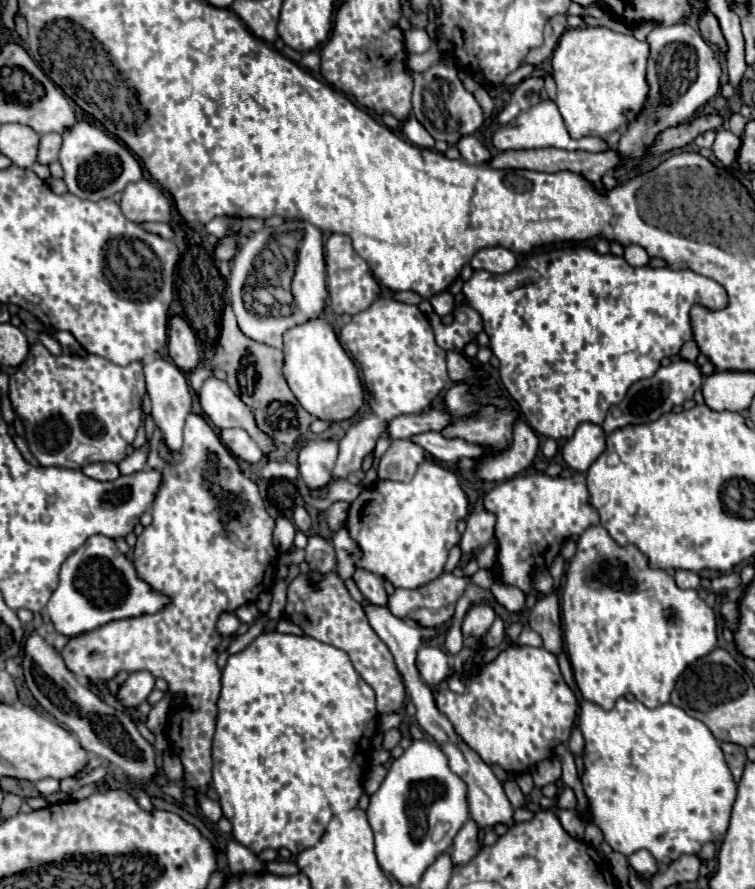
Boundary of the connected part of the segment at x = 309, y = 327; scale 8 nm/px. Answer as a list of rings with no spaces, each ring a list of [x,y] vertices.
[[[317,318],[307,324],[295,326],[285,332],[283,340],[285,340],[283,374],[299,404],[319,420],[341,422],[353,418],[365,400],[363,386],[353,360],[339,344],[327,320]]]

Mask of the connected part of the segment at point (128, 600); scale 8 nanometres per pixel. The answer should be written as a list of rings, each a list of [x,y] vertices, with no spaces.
[[[91,536],[61,564],[59,586],[51,594],[47,610],[57,632],[65,636],[77,636],[81,632],[95,630],[111,620],[153,614],[167,602],[167,596],[153,592],[143,580],[137,578],[133,564],[119,552],[111,538]]]

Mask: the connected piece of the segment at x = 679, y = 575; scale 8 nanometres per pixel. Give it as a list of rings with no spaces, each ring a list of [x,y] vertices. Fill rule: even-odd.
[[[677,570],[675,572],[675,582],[679,588],[699,588],[699,576],[695,572],[689,572],[689,570]]]

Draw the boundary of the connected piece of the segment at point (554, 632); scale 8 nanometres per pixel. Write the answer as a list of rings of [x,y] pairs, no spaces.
[[[551,592],[541,598],[527,620],[527,624],[543,638],[543,648],[553,654],[563,652],[563,636],[561,636],[561,612],[559,598]]]

